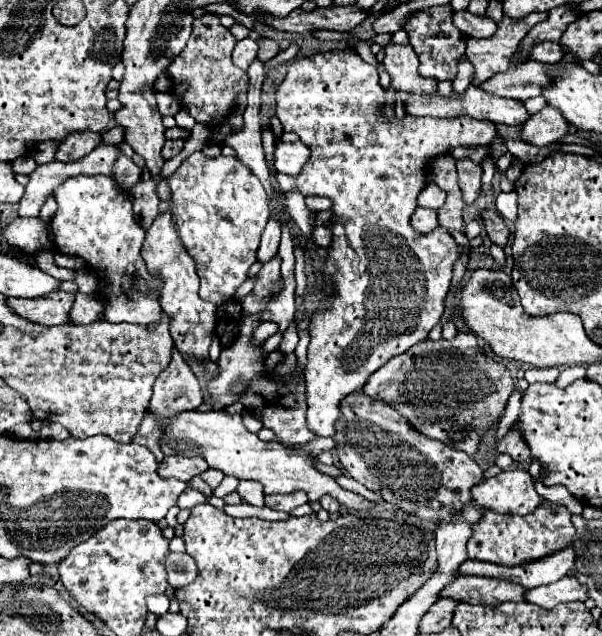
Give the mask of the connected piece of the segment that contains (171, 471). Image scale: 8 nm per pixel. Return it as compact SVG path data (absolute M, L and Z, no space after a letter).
M166 456L160 462L158 468L158 476L160 478L178 478L182 482L188 482L190 478L202 474L204 470L208 470L206 460L202 458L184 458L184 456Z

